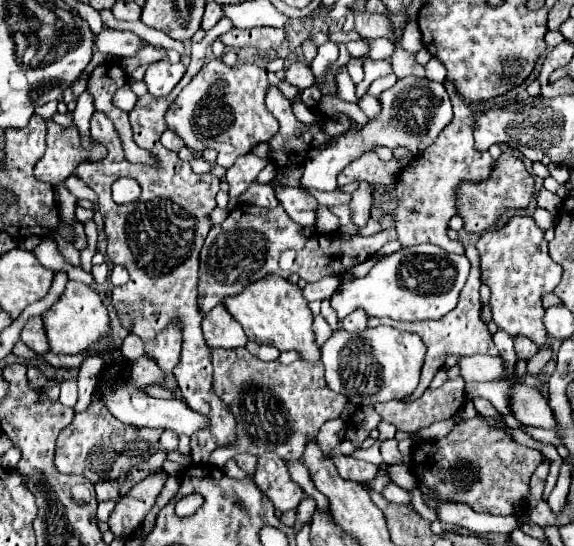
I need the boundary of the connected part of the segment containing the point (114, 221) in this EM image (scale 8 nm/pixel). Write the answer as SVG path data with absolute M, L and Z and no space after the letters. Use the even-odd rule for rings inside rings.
M224 16L214 28L206 32L206 36L200 42L192 42L190 66L184 78L168 96L154 98L152 94L144 94L136 100L136 106L130 112L134 142L152 154L152 158L156 160L154 166L128 162L122 154L122 146L112 122L102 112L94 112L90 120L90 132L98 144L104 144L104 148L108 148L108 156L96 164L84 164L74 170L74 174L80 176L98 194L98 206L104 218L104 232L108 238L108 250L106 250L108 258L112 260L112 264L122 264L130 272L128 284L112 290L112 306L122 326L130 334L140 336L142 340L152 340L152 336L164 330L170 320L180 318L184 324L182 328L184 344L182 344L180 364L174 368L174 376L178 380L178 386L186 404L194 412L200 412L202 416L206 416L210 422L208 428L202 428L200 432L196 432L196 436L190 438L190 452L196 464L206 464L210 452L216 446L230 444L236 438L234 436L236 422L230 410L212 392L210 350L202 336L202 328L200 328L202 316L198 312L198 264L200 264L198 256L200 256L202 242L212 226L210 212L216 208L216 194L220 188L218 186L220 180L212 174L194 174L188 162L180 160L176 152L170 152L160 144L160 134L166 130L166 120L164 120L166 110L176 100L180 90L204 66L206 48L210 48L212 42L228 30L232 30L232 22L226 20ZM122 176L136 178L138 184L142 186L142 194L140 194L140 200L118 206L110 196L110 186L114 180Z

